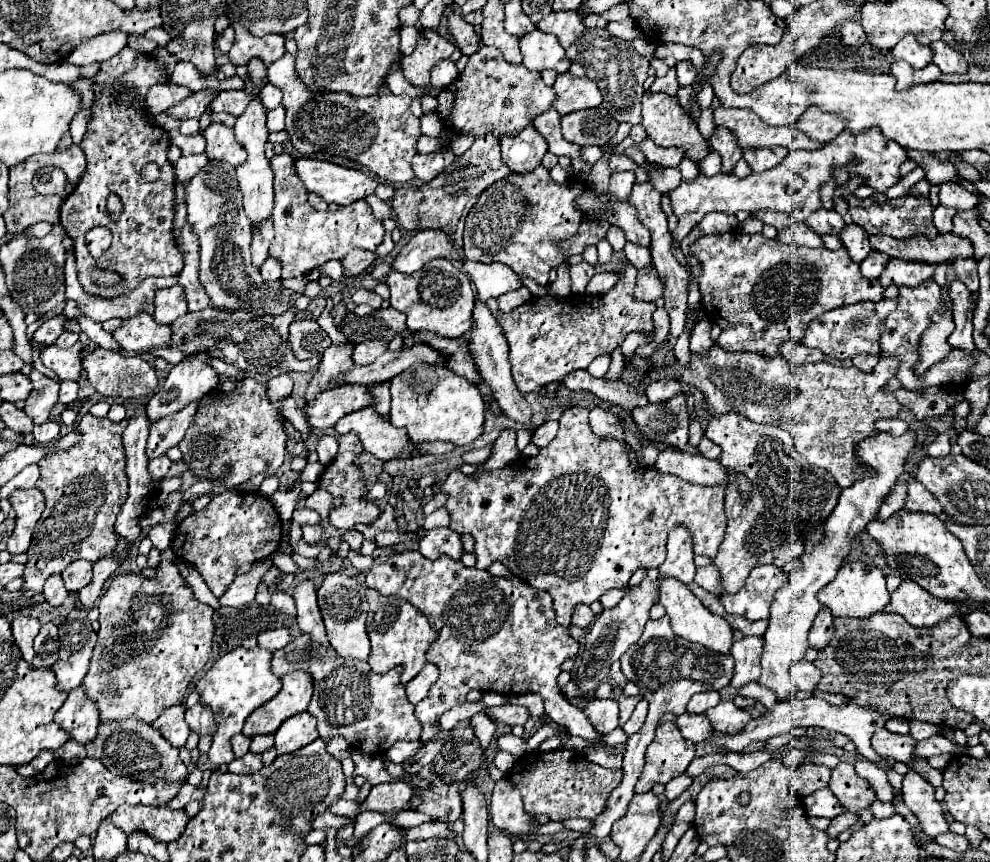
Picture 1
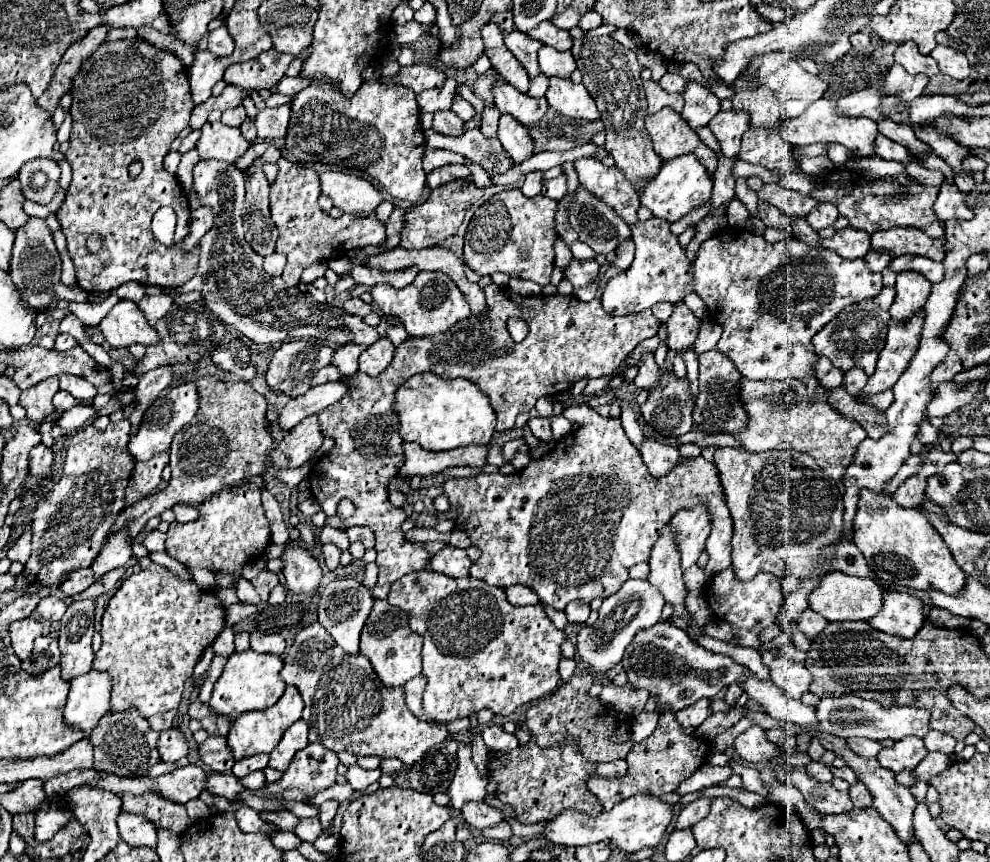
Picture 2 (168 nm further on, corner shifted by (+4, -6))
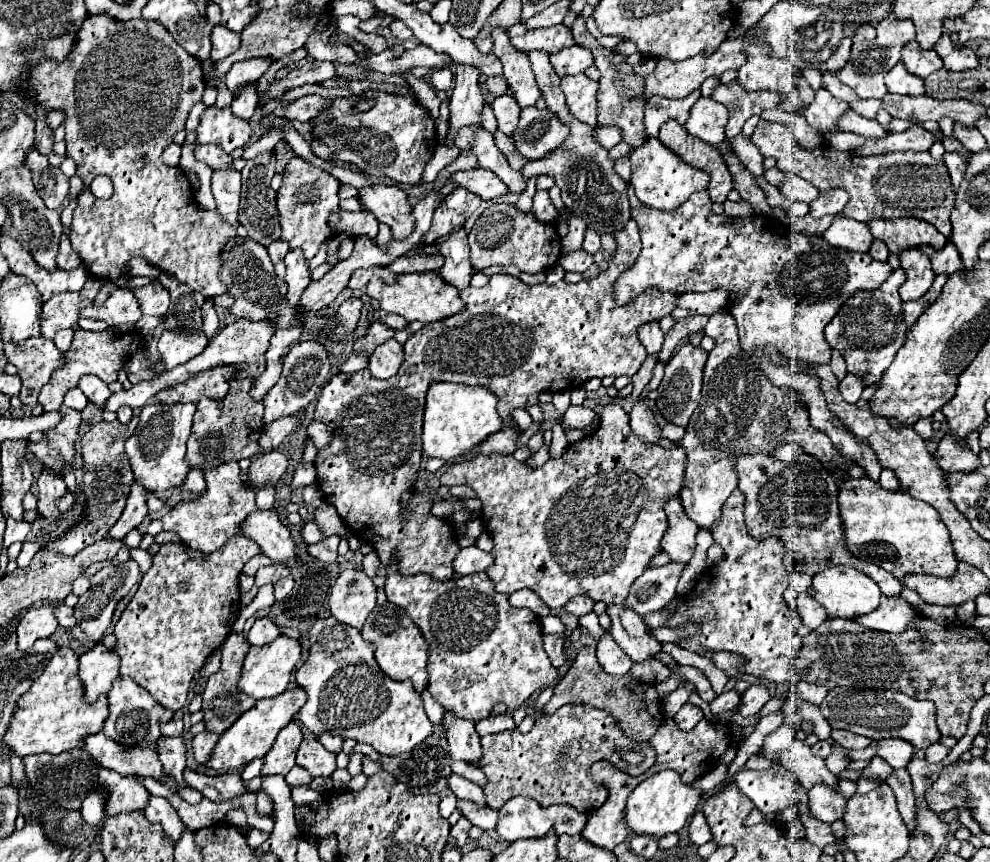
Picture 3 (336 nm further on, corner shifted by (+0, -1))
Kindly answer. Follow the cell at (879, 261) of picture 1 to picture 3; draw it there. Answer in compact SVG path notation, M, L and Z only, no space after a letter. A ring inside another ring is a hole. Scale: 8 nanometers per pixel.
M874 241L872 243L872 247L870 247L870 251L868 251L874 259L878 259L878 261L886 261L888 259L888 255L890 255L890 251L888 251L888 247L884 245L884 241Z

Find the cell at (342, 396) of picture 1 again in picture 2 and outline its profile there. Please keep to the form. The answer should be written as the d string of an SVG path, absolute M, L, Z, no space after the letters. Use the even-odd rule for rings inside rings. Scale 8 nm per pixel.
M304 418L296 430L286 434L282 442L272 450L270 466L274 468L298 468L312 458L312 454L322 446L324 434L318 428L318 418Z

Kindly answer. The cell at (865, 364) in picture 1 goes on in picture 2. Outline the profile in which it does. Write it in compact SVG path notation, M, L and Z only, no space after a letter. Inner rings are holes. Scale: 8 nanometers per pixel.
M852 368L852 370L844 372L844 388L850 396L860 396L862 388L866 386L866 380L868 380L868 376L864 370Z

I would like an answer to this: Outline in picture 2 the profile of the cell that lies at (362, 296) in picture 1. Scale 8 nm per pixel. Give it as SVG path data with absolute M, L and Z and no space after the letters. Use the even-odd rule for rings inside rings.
M348 298L346 302L344 302L344 312L348 312L348 314L354 314L354 316L360 316L360 318L364 318L366 314L370 314L372 312L372 308L370 308L370 304L364 304L360 298Z

